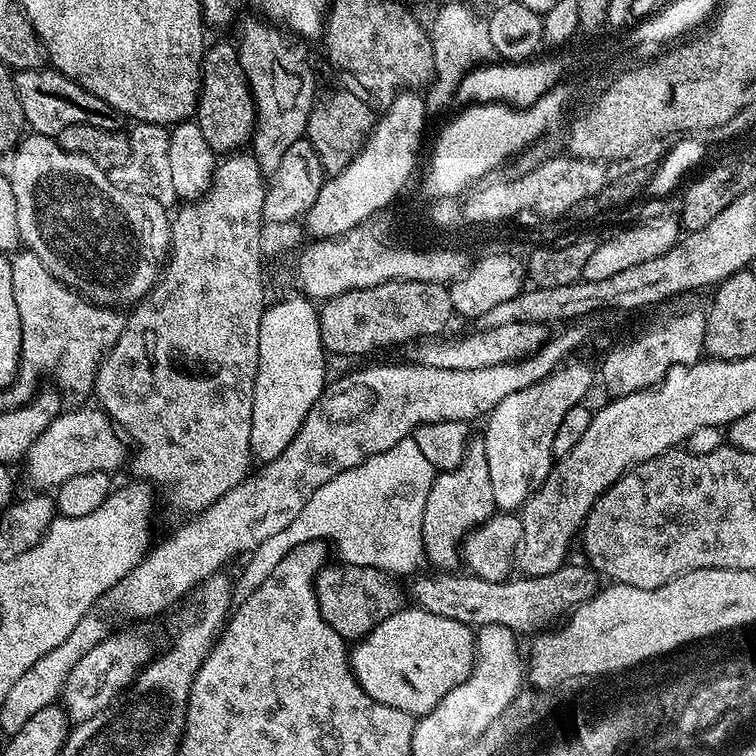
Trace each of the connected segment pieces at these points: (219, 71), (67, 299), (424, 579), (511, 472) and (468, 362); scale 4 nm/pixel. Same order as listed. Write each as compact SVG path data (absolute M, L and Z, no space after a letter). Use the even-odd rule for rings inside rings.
M220 40L205 47L194 119L202 130L202 138L206 138L212 151L217 154L241 149L251 141L256 126L256 104L252 100L252 87L244 76L235 43L227 44Z
M20 250L11 257L12 277L14 278L14 302L20 300L18 314L25 336L60 336L60 340L44 340L48 348L64 348L64 368L72 364L72 386L68 390L72 394L80 394L93 387L96 378L96 369L100 359L112 347L122 334L126 319L123 311L112 306L101 306L80 295L74 288L62 283L33 252ZM36 328L44 328L44 332L36 332Z
M565 562L545 576L524 576L520 580L503 578L500 581L486 581L473 574L463 576L460 570L428 570L432 572L415 577L412 596L416 600L413 601L434 614L455 618L472 626L505 624L513 630L521 630L530 624L548 626L596 595L598 584L592 581L593 569L581 564Z
M567 364L557 366L537 384L502 398L502 402L487 413L488 425L484 428L482 439L486 466L490 469L490 490L494 490L497 509L519 509L538 482L552 471L555 432L559 430L567 411L583 401L583 396L591 390L592 372L594 376L594 368L588 364Z
M504 320L493 328L484 328L481 332L472 332L469 336L460 336L457 340L424 338L416 348L415 363L433 368L485 368L490 364L503 364L515 361L531 354L544 343L546 333L540 324L532 320Z

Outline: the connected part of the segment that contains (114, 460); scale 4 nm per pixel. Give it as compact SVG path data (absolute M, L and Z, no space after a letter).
M99 407L61 411L48 427L37 434L25 452L27 478L40 488L57 488L78 474L101 471L113 473L124 460L124 446L115 431L115 425Z

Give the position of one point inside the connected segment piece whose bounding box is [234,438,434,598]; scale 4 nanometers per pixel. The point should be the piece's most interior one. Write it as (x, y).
(372, 513)

